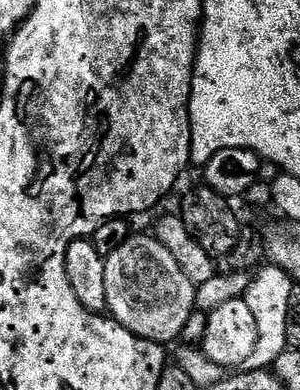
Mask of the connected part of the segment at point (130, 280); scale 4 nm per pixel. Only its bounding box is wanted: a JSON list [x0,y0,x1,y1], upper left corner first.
[105,237,198,343]

